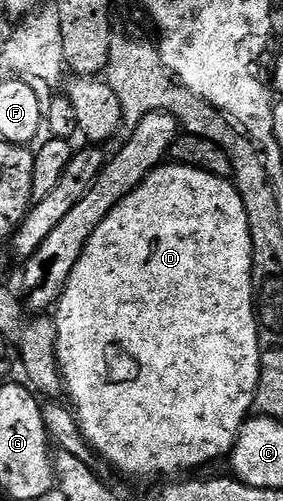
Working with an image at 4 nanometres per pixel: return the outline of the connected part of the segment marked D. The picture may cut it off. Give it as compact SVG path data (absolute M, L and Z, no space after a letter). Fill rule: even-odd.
M171 161L166 165L156 167L154 171L150 171L141 181L141 185L137 185L132 189L109 213L109 217L105 217L101 221L101 225L97 225L93 237L89 237L89 241L85 245L81 257L73 265L73 273L69 273L69 281L61 293L57 306L54 308L53 318L55 320L55 356L59 362L59 374L61 376L62 386L65 388L65 395L67 391L68 397L71 398L69 400L70 406L75 412L75 419L79 422L79 428L85 437L85 441L95 450L96 456L102 462L104 459L109 466L116 467L123 475L132 475L135 479L151 479L154 475L163 475L159 477L179 477L184 473L194 472L191 471L194 467L203 467L206 463L211 463L214 459L221 458L222 455L223 458L230 456L231 450L235 447L235 442L239 436L239 431L252 414L255 390L258 387L261 328L259 326L259 320L256 318L253 267L254 243L251 240L249 217L246 216L245 205L241 201L239 190L235 188L234 182L222 179L216 175L210 175L196 167L188 167L186 163Z

